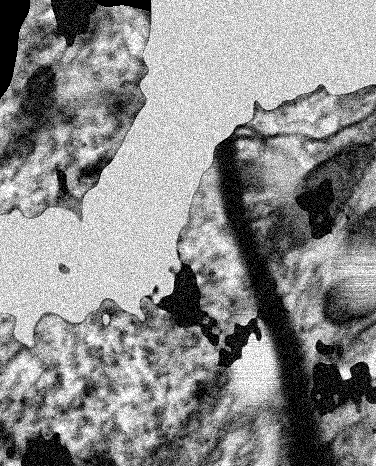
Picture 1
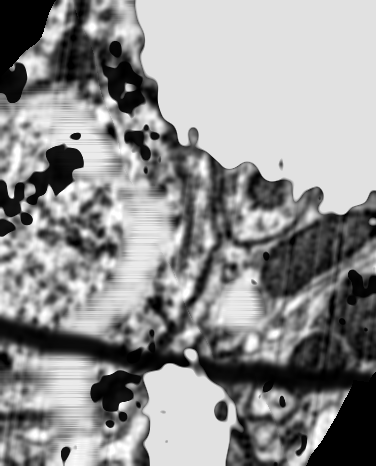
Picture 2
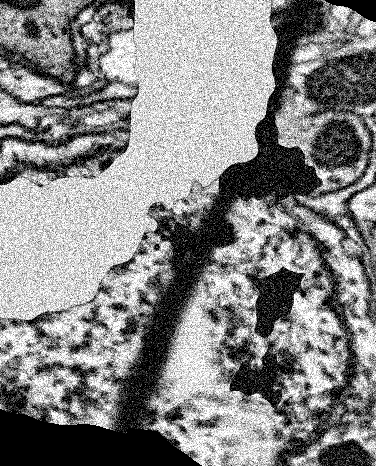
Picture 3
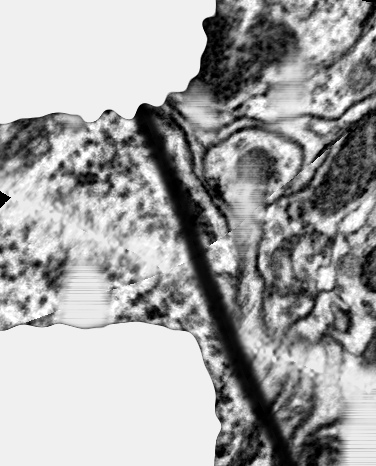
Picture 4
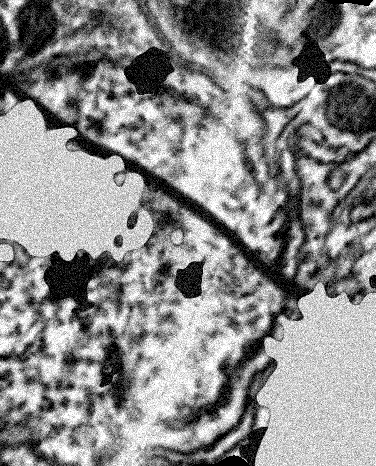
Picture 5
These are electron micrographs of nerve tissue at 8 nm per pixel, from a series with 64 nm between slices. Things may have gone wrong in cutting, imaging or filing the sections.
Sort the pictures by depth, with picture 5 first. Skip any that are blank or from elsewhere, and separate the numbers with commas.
5, 3, 4, 1, 2

